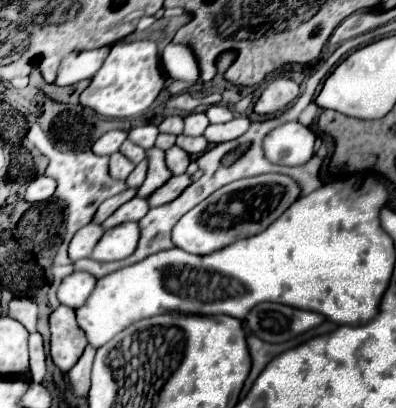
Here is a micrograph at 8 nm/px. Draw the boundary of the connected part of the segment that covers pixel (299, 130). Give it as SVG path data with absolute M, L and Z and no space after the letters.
M286 123L266 135L264 155L276 165L304 165L314 155L314 133L302 123Z

